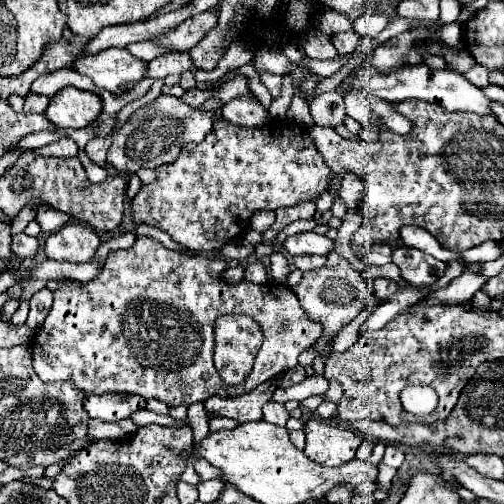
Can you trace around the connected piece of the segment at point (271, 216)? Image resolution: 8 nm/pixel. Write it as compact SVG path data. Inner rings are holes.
M259 210L259 212L253 214L249 226L251 226L253 230L257 230L257 232L263 234L263 232L273 224L273 220L275 220L275 212L273 212L273 210Z

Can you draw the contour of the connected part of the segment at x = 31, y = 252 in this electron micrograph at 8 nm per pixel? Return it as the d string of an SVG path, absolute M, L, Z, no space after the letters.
M17 234L13 236L13 244L11 250L21 258L21 260L31 260L37 256L39 252L39 240L27 234Z

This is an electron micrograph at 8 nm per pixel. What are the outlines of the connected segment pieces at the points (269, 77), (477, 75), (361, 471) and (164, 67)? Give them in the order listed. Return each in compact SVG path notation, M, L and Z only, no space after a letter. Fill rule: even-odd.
M261 74L261 82L269 88L271 92L271 98L275 100L279 94L281 94L281 84L283 84L283 78L281 76L273 76L273 74Z
M477 65L475 68L471 68L469 72L463 74L467 80L471 80L475 86L479 88L487 88L489 86L489 78L487 78L487 70L484 66Z
M349 460L347 464L341 464L339 468L335 468L335 478L343 484L351 484L351 486L359 486L365 480L377 480L377 466L365 462L365 460Z
M167 52L167 54L161 54L157 56L155 60L149 62L149 74L145 76L151 76L151 78L165 78L167 74L181 74L185 70L193 70L193 62L189 60L189 54L187 52Z

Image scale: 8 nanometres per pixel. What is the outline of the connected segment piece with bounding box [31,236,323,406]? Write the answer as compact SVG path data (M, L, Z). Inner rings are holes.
M137 236L135 244L129 248L129 250L115 250L115 252L109 252L107 256L107 262L101 270L101 274L87 282L87 284L79 284L79 282L65 282L61 280L59 282L59 288L53 292L53 306L51 306L51 312L47 314L43 326L37 330L37 336L35 336L35 342L37 346L33 346L33 368L37 372L37 376L43 380L43 382L57 382L57 380L65 380L65 382L73 382L79 390L83 392L93 392L93 394L105 394L105 392L125 392L125 394L137 394L137 396L143 396L143 398L157 398L161 402L165 402L167 406L177 406L177 404L185 404L189 406L191 402L203 402L205 398L217 394L217 396L239 396L239 394L245 394L249 392L251 388L259 386L261 382L267 382L267 380L273 380L277 378L281 372L285 370L291 370L297 366L297 356L301 354L303 348L311 346L313 342L317 342L321 338L321 332L323 332L323 326L315 320L311 320L301 304L299 304L299 298L297 294L287 286L287 284L277 284L277 282L265 282L265 284L253 284L253 282L239 282L239 284L225 284L221 280L221 272L225 270L225 262L223 260L209 260L207 256L187 256L187 254L181 254L181 252L173 252L169 248L165 248L159 240L151 238L151 236ZM225 314L247 314L251 316L263 330L263 336L265 336L265 342L261 344L259 348L259 354L255 358L255 366L253 366L253 372L249 374L249 378L245 380L245 384L239 384L237 388L225 388L223 382L219 382L219 374L213 366L213 348L215 348L215 338L213 338L213 326L215 326L215 320L219 316L225 316Z

